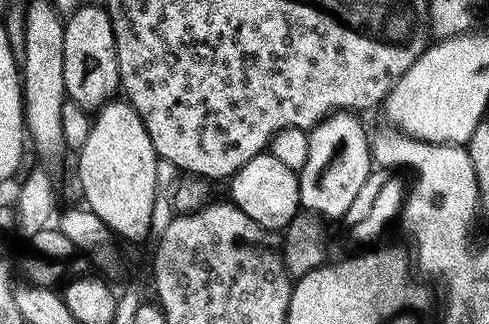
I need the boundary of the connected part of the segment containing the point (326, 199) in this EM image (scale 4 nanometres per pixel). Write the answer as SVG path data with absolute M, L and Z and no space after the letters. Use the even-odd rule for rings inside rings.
M352 111L332 113L307 130L306 163L298 171L298 195L300 209L317 218L346 216L374 170L369 134L364 134L364 125L356 117Z

